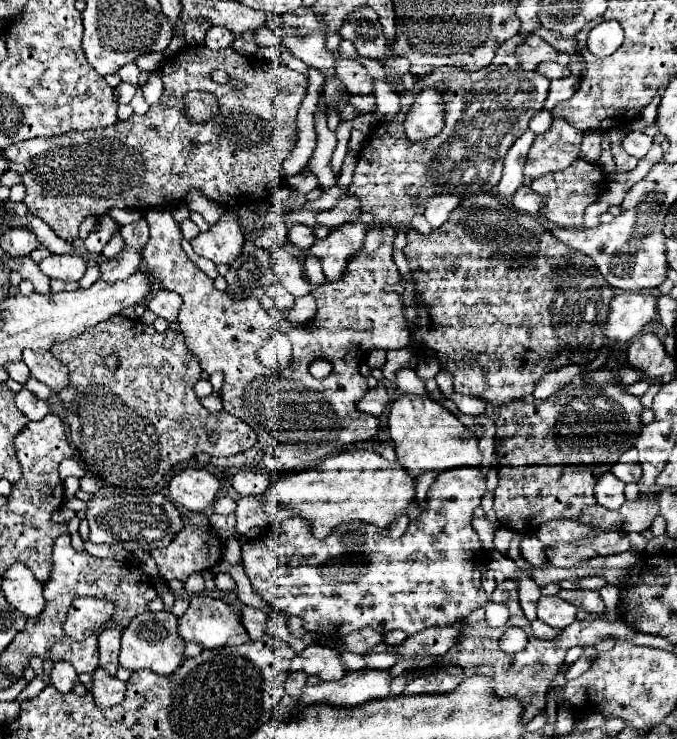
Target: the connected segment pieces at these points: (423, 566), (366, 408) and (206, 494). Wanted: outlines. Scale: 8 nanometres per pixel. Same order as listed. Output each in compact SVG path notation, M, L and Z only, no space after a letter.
M463 467L463 469L451 469L451 471L447 471L447 473L439 473L437 475L437 479L435 479L435 483L431 485L431 489L429 489L429 493L427 493L427 499L425 499L425 503L427 503L427 507L421 511L421 515L415 519L415 521L411 521L409 523L409 527L407 527L407 531L405 531L405 535L401 535L399 539L373 539L373 545L369 545L367 543L367 539L365 539L365 543L363 543L363 531L383 531L383 529L379 529L379 527L375 527L375 525L367 525L367 523L345 523L343 525L343 529L335 529L335 533L329 533L325 539L315 539L313 535L311 535L311 529L307 529L307 523L297 523L297 525L305 525L305 527L295 527L293 531L289 531L289 529L285 529L283 525L279 527L279 529L275 529L275 533L269 533L269 535L265 535L265 537L259 537L259 539L251 539L249 543L245 543L243 547L241 547L241 551L243 551L243 563L245 563L245 571L247 571L247 575L249 575L249 579L251 579L251 585L253 585L253 589L269 603L269 605L273 605L277 611L283 611L283 613L287 613L287 615L297 615L297 617L301 617L303 619L303 627L305 627L305 631L315 631L315 633L321 633L321 635L327 635L329 639L341 639L341 637L345 637L347 633L351 633L351 631L355 631L355 629L361 629L361 627L373 627L375 631L379 631L379 633L387 633L387 631L393 631L393 629L401 629L401 631L405 631L407 635L415 635L417 631L423 631L423 629L427 629L427 627L439 627L439 625L453 625L455 621L459 621L459 619L463 619L463 617L467 617L473 609L477 609L479 607L483 607L486 611L486 621L491 627L501 627L504 626L509 618L509 611L507 607L503 604L492 603L487 599L487 595L485 595L485 591L483 591L483 587L481 587L481 581L484 572L487 570L486 560L483 560L483 549L481 549L481 541L479 541L479 535L477 535L477 531L473 529L473 525L471 525L471 519L473 519L473 511L481 505L481 501L483 501L483 495L485 495L485 485L487 485L487 481L485 481L485 475L483 475L483 469L479 467L479 469L471 469L471 467Z
M379 383L379 385L375 385L373 389L369 389L365 393L365 397L359 401L357 409L363 411L363 413L369 413L369 415L379 417L389 407L389 401L391 401L389 399L389 391Z
M187 469L171 479L169 491L175 505L183 507L185 511L201 513L213 503L219 485L221 483L209 471Z

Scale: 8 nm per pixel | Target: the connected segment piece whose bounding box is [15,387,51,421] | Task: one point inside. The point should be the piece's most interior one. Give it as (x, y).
(35, 408)

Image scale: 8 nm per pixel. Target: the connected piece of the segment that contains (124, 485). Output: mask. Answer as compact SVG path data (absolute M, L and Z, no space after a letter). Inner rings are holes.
M115 315L91 329L85 329L71 341L55 343L51 353L55 359L67 365L71 377L71 385L59 391L67 413L71 441L87 475L105 485L105 495L123 495L129 489L153 489L171 467L195 457L197 453L231 457L255 445L255 431L245 421L239 421L229 413L211 415L205 407L201 407L193 391L195 383L201 379L201 367L197 359L187 353L183 333L171 329L157 333L153 325ZM109 355L119 359L115 369L105 365ZM213 429L219 431L219 437L215 443L209 443L209 431Z

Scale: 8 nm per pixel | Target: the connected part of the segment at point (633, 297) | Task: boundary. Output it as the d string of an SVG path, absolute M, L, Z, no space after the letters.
M619 293L611 301L611 313L605 321L605 337L611 343L627 343L641 333L641 327L655 319L657 297L651 293Z

